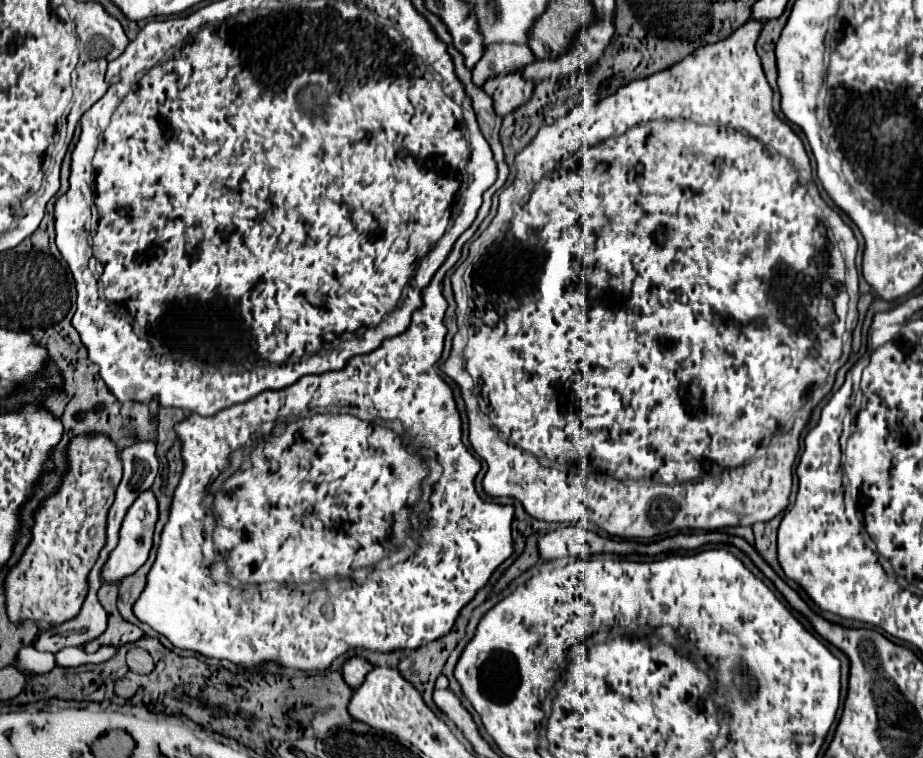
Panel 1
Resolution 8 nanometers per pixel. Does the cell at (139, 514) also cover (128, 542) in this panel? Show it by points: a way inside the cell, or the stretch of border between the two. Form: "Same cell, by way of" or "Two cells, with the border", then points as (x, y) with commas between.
Same cell, by way of (131, 517)

